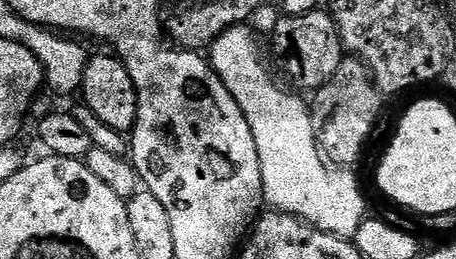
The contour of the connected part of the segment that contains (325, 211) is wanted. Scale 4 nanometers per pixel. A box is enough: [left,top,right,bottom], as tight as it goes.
[210,25,366,239]

